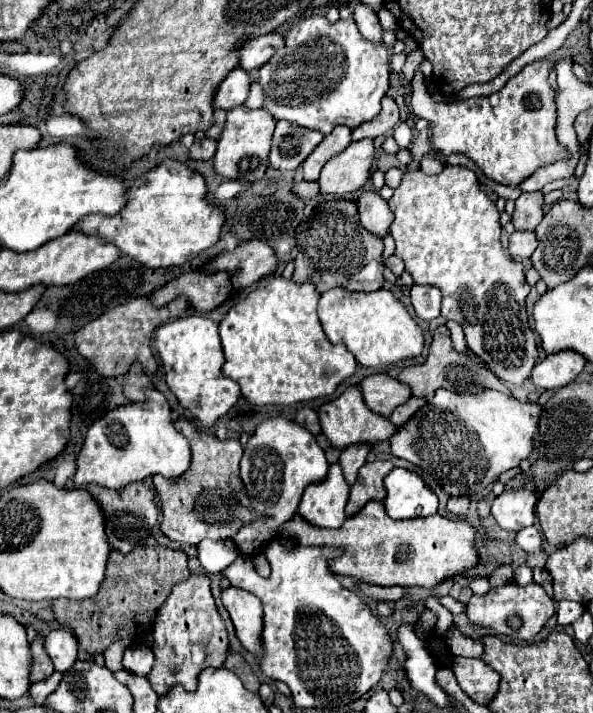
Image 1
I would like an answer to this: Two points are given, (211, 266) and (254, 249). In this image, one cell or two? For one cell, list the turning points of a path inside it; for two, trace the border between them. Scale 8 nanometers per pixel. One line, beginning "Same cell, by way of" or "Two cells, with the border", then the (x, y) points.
Same cell, by way of (232, 256)

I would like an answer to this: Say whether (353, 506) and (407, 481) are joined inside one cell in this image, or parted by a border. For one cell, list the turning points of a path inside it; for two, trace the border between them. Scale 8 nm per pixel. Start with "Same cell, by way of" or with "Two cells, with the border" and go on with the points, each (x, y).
Two cells, with the border (383, 501), (385, 499), (386, 494), (384, 487), (385, 476), (387, 476), (387, 474), (389, 474), (389, 472), (391, 472), (391, 470), (394, 468)

